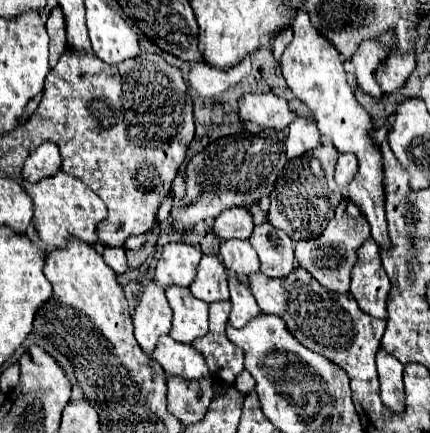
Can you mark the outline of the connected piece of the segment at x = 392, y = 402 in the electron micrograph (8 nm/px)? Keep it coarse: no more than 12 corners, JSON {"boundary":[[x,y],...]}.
{"boundary":[[378,350],[380,398],[386,408],[404,412],[402,364]]}

